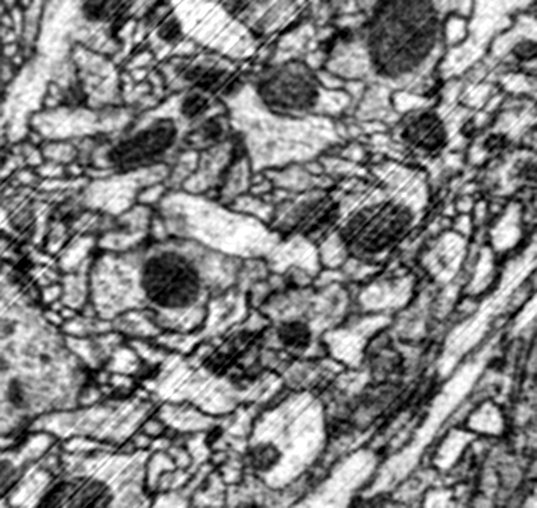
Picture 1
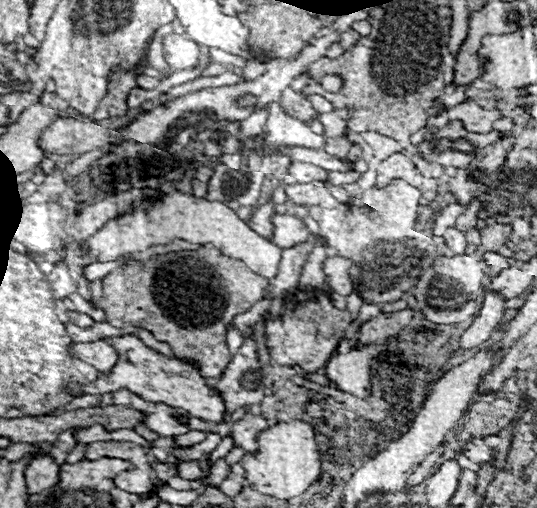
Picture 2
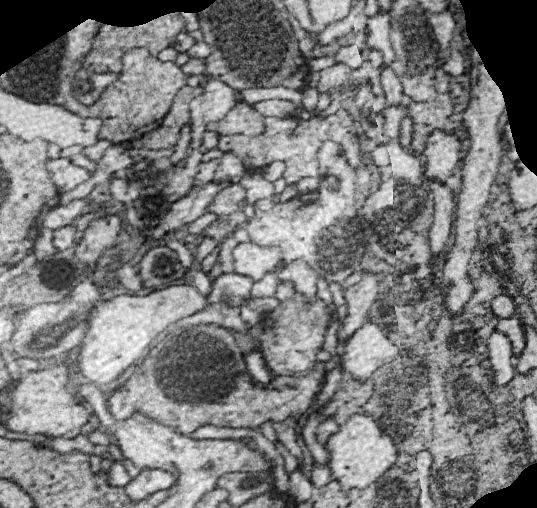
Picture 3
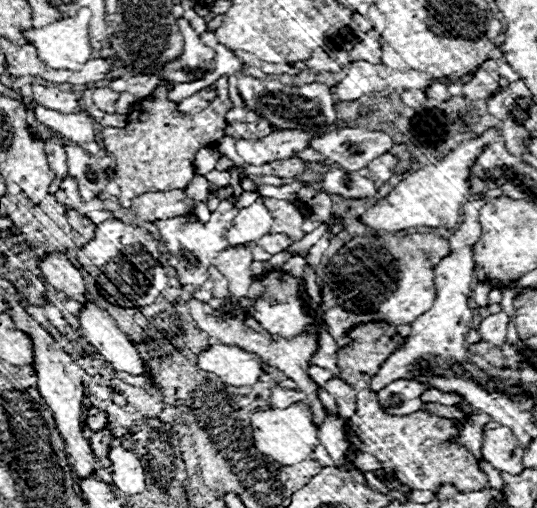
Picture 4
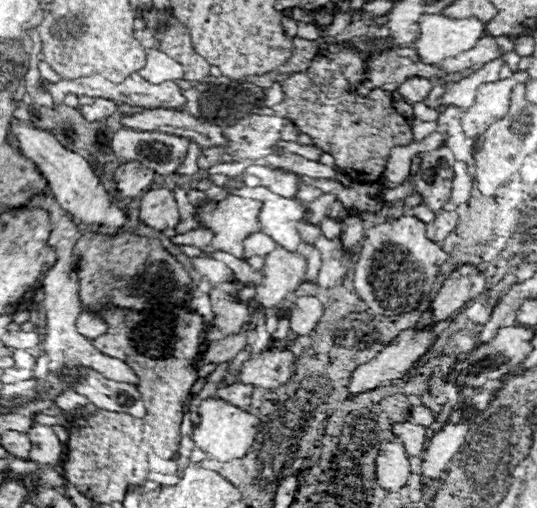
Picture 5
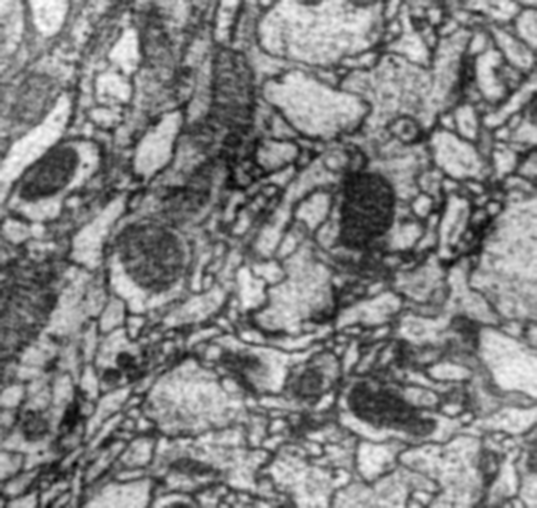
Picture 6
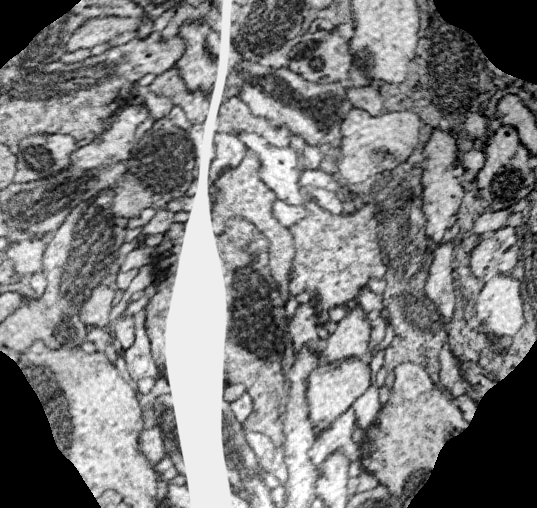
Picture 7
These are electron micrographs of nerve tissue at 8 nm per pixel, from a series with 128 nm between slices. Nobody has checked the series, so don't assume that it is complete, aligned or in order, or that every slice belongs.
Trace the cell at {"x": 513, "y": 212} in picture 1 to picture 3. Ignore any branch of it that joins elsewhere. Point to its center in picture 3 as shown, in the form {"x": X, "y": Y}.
{"x": 443, "y": 151}

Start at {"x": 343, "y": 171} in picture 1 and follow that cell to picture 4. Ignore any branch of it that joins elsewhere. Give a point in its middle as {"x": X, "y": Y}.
{"x": 281, "y": 144}

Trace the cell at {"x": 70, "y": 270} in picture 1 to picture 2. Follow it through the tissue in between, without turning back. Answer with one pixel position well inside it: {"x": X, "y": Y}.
{"x": 179, "y": 217}

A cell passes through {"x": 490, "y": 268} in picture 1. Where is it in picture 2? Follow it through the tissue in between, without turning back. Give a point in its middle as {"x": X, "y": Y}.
{"x": 490, "y": 317}

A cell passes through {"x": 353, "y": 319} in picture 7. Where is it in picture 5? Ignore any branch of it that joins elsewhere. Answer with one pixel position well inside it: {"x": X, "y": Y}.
{"x": 271, "y": 369}

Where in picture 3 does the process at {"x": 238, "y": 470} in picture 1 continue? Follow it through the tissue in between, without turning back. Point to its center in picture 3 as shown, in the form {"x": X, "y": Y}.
{"x": 333, "y": 501}

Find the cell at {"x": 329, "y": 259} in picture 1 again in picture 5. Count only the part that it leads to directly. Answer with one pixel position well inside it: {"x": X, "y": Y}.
{"x": 284, "y": 273}

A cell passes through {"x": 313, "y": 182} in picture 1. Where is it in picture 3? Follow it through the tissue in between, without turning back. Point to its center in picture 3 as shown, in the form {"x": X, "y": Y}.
{"x": 223, "y": 226}

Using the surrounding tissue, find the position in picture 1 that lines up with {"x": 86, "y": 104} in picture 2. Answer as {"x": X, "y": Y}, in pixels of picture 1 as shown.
{"x": 81, "y": 103}

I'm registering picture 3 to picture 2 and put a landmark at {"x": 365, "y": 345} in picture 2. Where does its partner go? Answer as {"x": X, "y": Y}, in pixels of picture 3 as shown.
{"x": 369, "y": 309}

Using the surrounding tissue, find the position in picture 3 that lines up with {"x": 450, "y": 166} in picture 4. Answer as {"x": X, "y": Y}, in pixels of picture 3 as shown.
{"x": 63, "y": 320}

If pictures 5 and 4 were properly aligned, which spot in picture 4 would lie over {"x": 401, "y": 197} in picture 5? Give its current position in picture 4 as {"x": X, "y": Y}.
{"x": 132, "y": 204}

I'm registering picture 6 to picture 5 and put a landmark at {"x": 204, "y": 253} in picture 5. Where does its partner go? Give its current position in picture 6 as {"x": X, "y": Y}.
{"x": 323, "y": 274}

